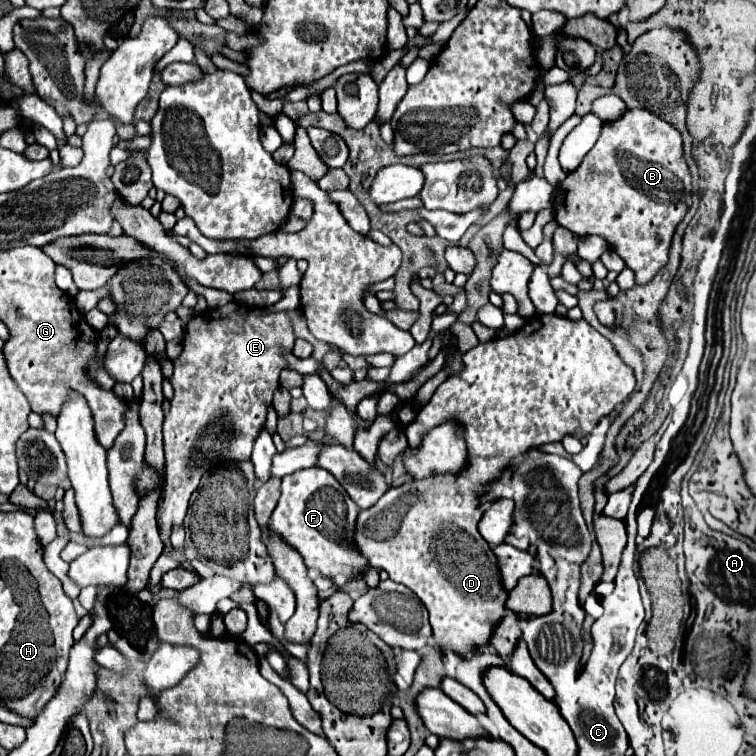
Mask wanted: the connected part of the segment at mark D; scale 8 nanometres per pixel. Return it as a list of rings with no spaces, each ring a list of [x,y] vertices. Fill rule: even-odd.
[[[535,314],[521,330],[517,330],[515,336],[495,338],[465,352],[461,372],[457,376],[449,376],[419,410],[415,422],[407,426],[405,436],[409,448],[419,448],[421,436],[425,436],[429,428],[443,424],[443,420],[455,420],[465,428],[467,466],[453,476],[427,476],[425,480],[413,480],[403,486],[389,488],[389,492],[375,506],[359,512],[355,544],[373,568],[385,570],[393,582],[413,590],[425,604],[429,610],[435,648],[439,652],[449,650],[463,658],[473,656],[477,648],[489,646],[493,628],[505,616],[505,600],[509,592],[503,588],[497,556],[493,556],[489,542],[481,538],[477,530],[483,516],[479,498],[487,494],[491,482],[501,478],[511,460],[527,450],[561,442],[565,436],[575,436],[581,440],[591,434],[595,424],[603,416],[609,416],[633,392],[633,388],[633,370],[619,358],[613,344],[589,322],[573,322],[557,314]]]

